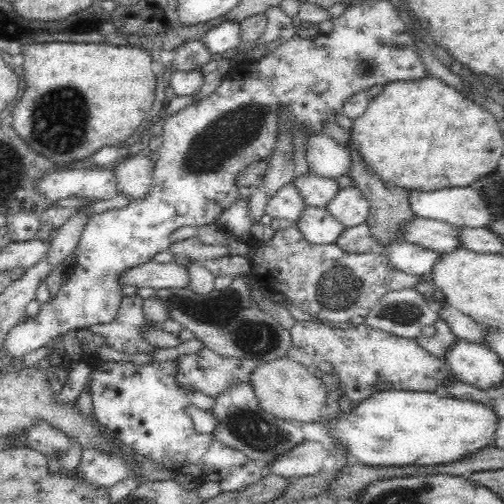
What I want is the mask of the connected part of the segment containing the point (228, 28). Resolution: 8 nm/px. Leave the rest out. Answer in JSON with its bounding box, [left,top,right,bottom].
[201,20,242,55]

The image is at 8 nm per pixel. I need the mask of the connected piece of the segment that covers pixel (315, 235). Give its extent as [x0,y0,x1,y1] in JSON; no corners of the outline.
[294,205,345,244]

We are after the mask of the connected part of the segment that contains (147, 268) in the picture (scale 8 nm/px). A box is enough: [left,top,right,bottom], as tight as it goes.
[118,262,188,288]

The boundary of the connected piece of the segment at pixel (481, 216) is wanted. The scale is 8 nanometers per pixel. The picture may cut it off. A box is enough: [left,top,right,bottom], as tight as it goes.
[408,185,492,228]

